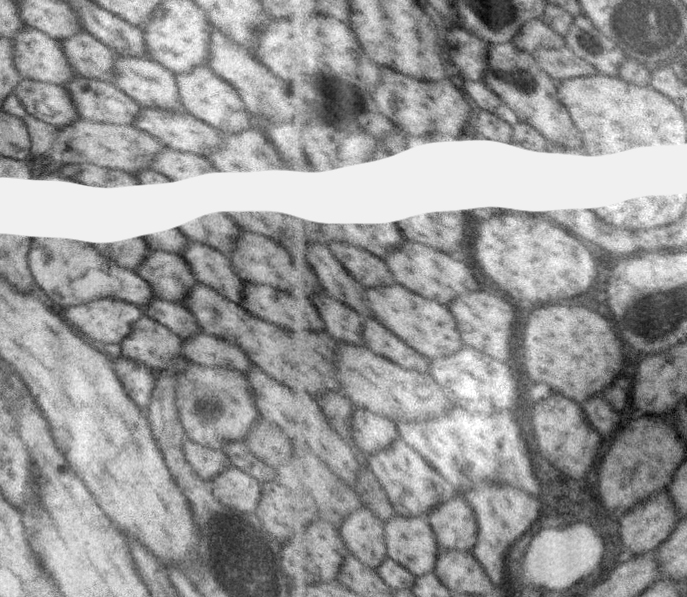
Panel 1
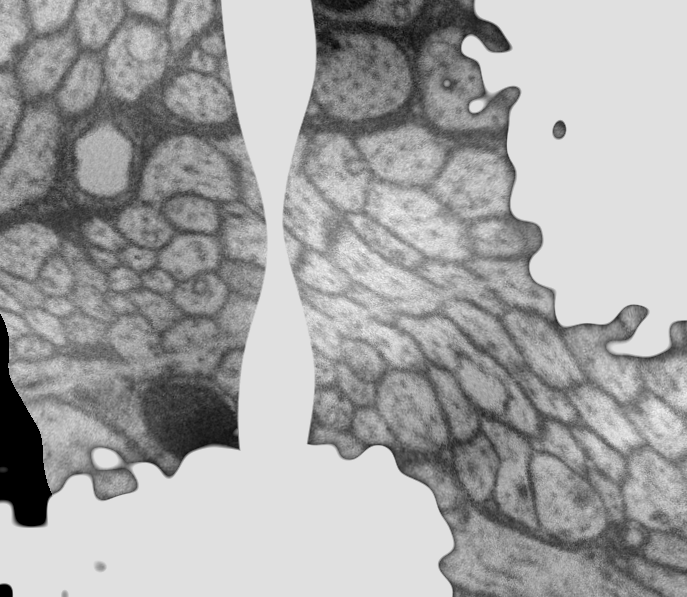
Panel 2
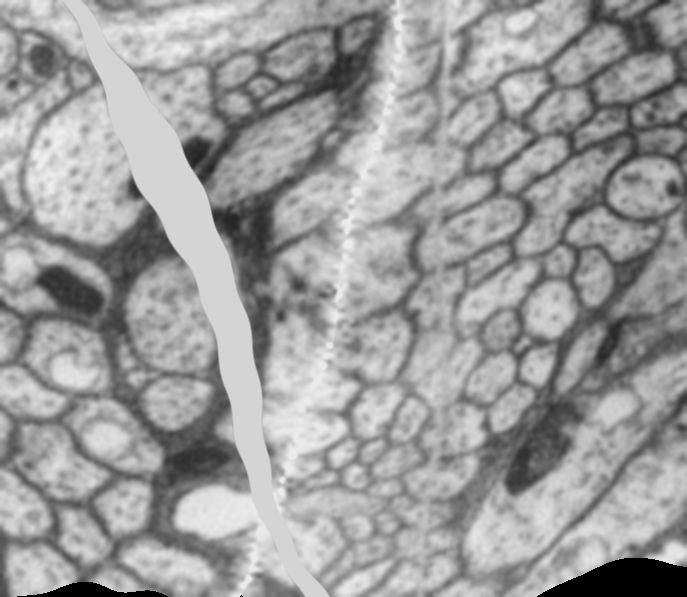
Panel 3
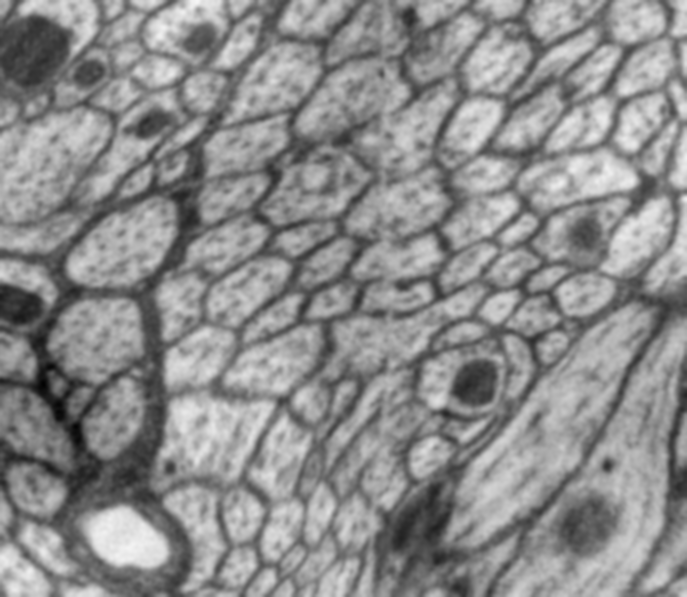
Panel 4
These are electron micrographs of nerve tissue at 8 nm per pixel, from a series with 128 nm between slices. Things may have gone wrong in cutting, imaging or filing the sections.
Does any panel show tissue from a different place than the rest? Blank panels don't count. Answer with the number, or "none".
none

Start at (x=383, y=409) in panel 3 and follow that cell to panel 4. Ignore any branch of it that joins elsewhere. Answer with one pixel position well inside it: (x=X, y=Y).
(x=283, y=528)

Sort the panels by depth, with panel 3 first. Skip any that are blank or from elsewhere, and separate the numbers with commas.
3, 2, 1, 4

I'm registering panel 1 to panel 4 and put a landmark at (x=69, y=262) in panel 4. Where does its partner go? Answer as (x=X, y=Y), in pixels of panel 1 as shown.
(x=599, y=266)

